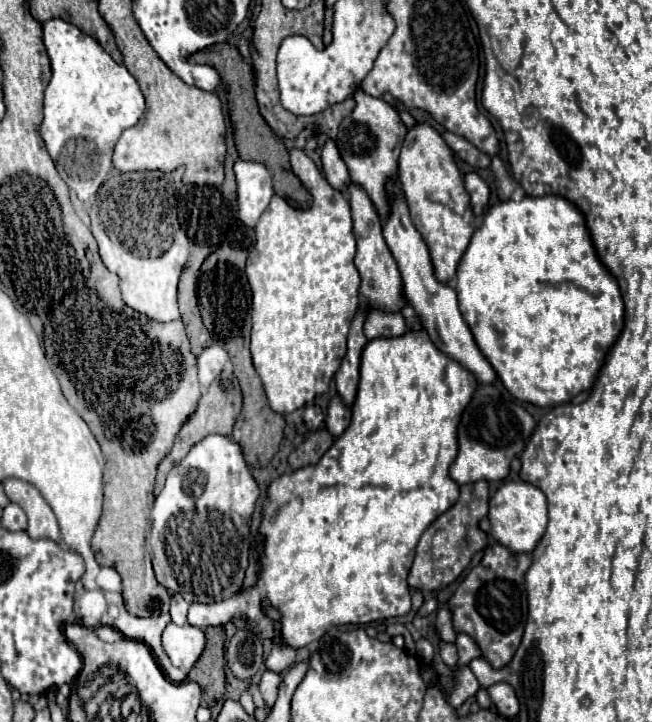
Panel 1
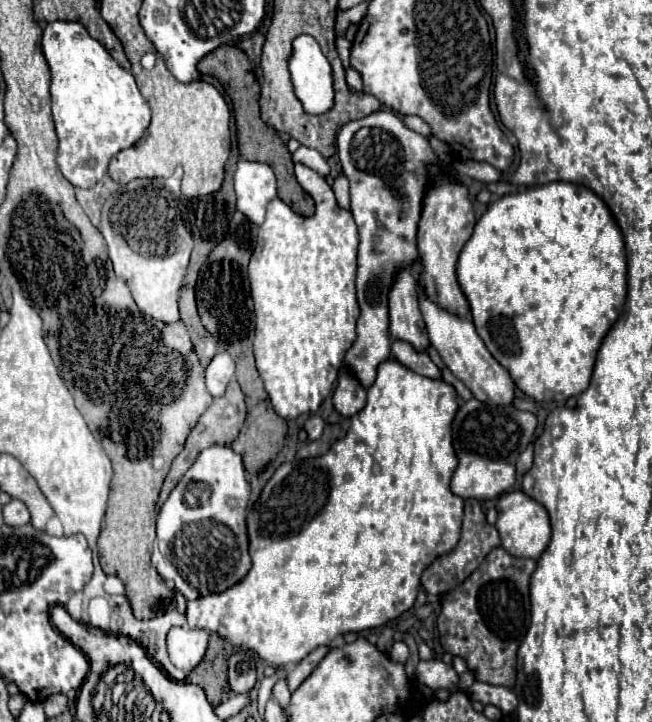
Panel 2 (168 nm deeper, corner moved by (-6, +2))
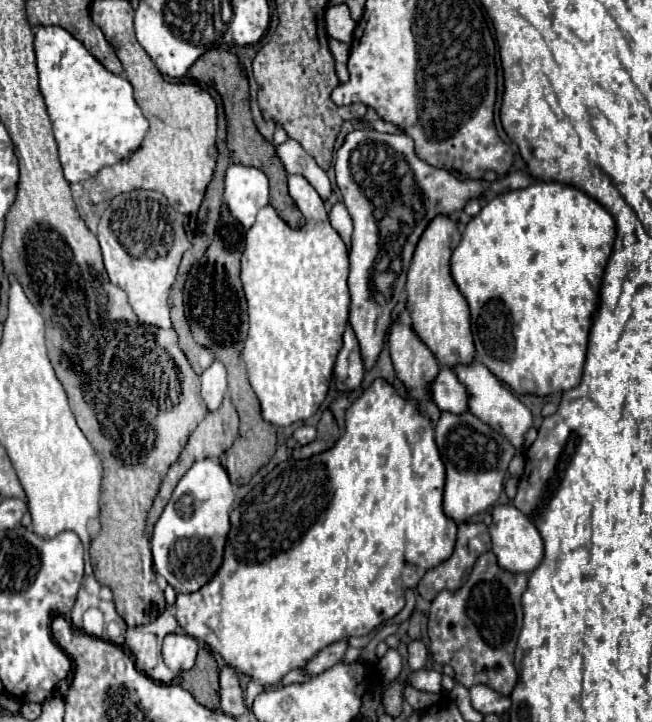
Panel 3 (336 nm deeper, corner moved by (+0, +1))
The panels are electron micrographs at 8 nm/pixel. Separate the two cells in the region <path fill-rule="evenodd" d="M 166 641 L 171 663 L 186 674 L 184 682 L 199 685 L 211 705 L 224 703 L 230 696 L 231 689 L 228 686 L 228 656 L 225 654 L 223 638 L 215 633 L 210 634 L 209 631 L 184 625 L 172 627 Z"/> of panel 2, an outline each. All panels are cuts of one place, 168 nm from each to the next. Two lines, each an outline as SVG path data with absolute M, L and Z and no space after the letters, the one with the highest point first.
M188 625L172 627L166 640L171 663L189 674L202 661L209 639L210 632L203 629Z
M215 633L210 634L202 661L184 679L184 682L199 685L213 706L224 703L231 693L228 686L228 656L223 644L223 638Z

